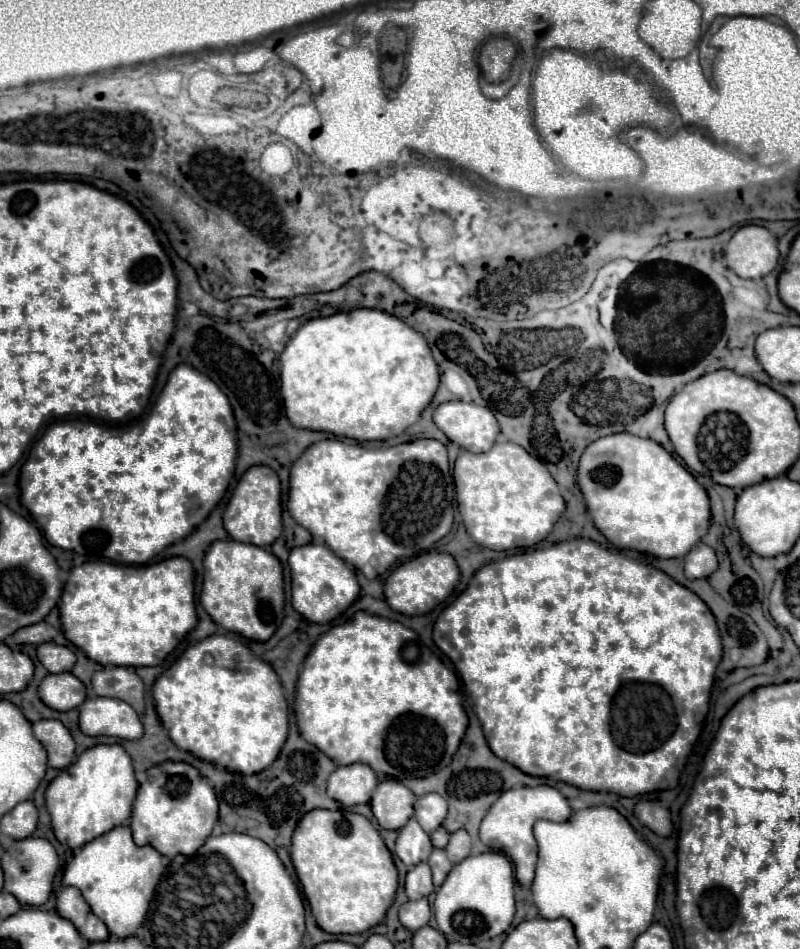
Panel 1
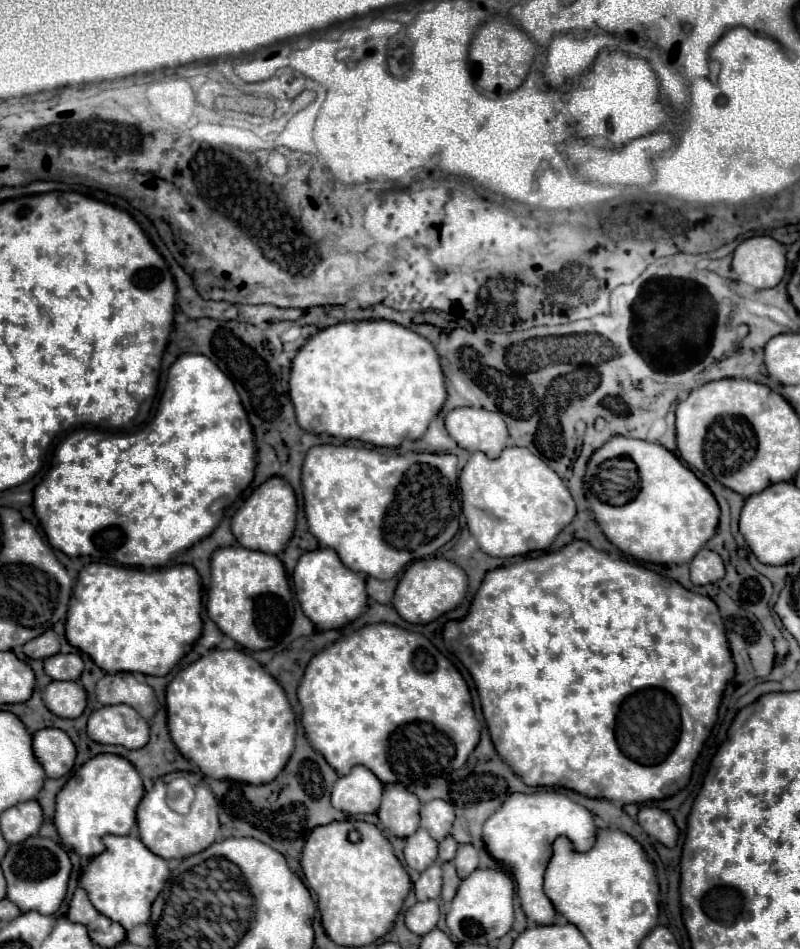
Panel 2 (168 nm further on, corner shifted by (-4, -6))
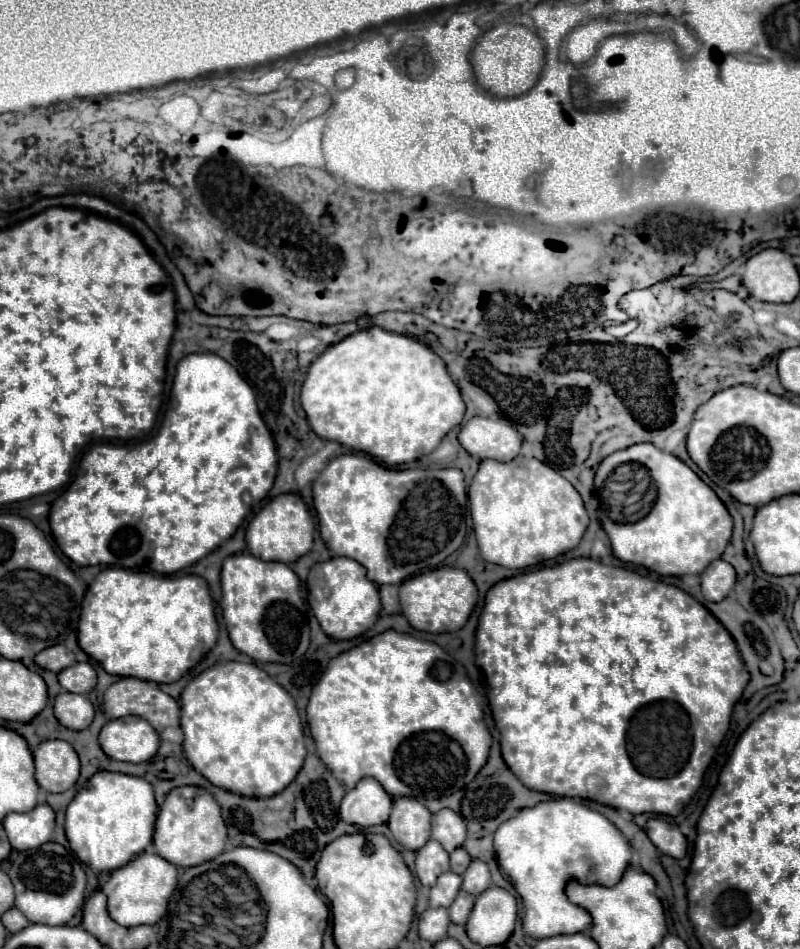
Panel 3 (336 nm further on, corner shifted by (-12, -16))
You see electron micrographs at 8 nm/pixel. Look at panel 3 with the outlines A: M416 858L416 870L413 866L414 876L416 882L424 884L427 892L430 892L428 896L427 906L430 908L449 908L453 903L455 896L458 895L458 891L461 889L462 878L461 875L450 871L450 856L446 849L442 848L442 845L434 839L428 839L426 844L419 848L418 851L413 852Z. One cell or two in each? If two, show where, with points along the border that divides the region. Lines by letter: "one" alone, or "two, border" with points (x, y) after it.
A: two, border (449, 871), (444, 871), (432, 885), (426, 888)

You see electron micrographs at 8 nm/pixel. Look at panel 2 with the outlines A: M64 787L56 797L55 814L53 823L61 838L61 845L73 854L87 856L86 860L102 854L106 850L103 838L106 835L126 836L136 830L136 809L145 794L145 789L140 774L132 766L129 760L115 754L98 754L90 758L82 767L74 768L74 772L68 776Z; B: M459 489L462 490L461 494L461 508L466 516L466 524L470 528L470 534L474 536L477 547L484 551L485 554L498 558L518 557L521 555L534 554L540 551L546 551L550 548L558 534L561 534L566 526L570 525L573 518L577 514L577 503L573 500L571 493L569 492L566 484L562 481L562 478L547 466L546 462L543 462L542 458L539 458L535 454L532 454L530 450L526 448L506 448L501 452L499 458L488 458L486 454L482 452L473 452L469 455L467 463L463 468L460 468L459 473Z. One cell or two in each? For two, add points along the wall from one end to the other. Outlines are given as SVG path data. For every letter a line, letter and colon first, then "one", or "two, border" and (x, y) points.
A: one
B: one

